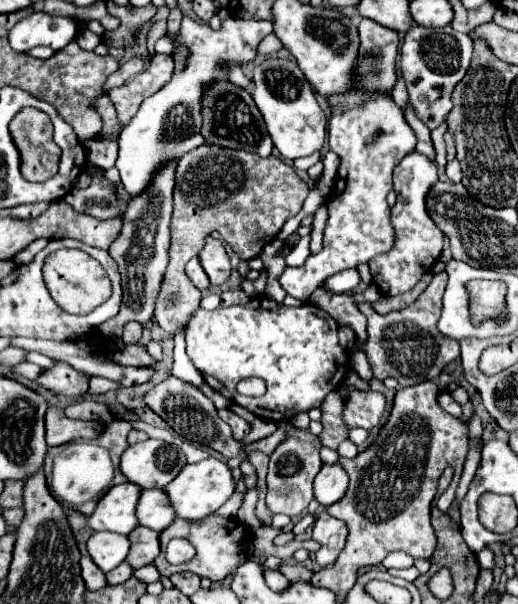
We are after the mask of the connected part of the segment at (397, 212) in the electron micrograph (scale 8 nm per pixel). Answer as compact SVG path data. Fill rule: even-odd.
M417 151L407 153L407 157L403 157L403 161L395 167L393 183L397 203L391 207L390 215L395 227L395 247L385 255L375 257L369 265L373 283L379 287L381 295L401 295L405 291L411 291L415 283L421 279L421 275L435 265L435 261L443 251L443 233L437 229L437 225L431 221L425 209L425 195L435 181L437 181L435 161L427 161L427 157L423 157Z

